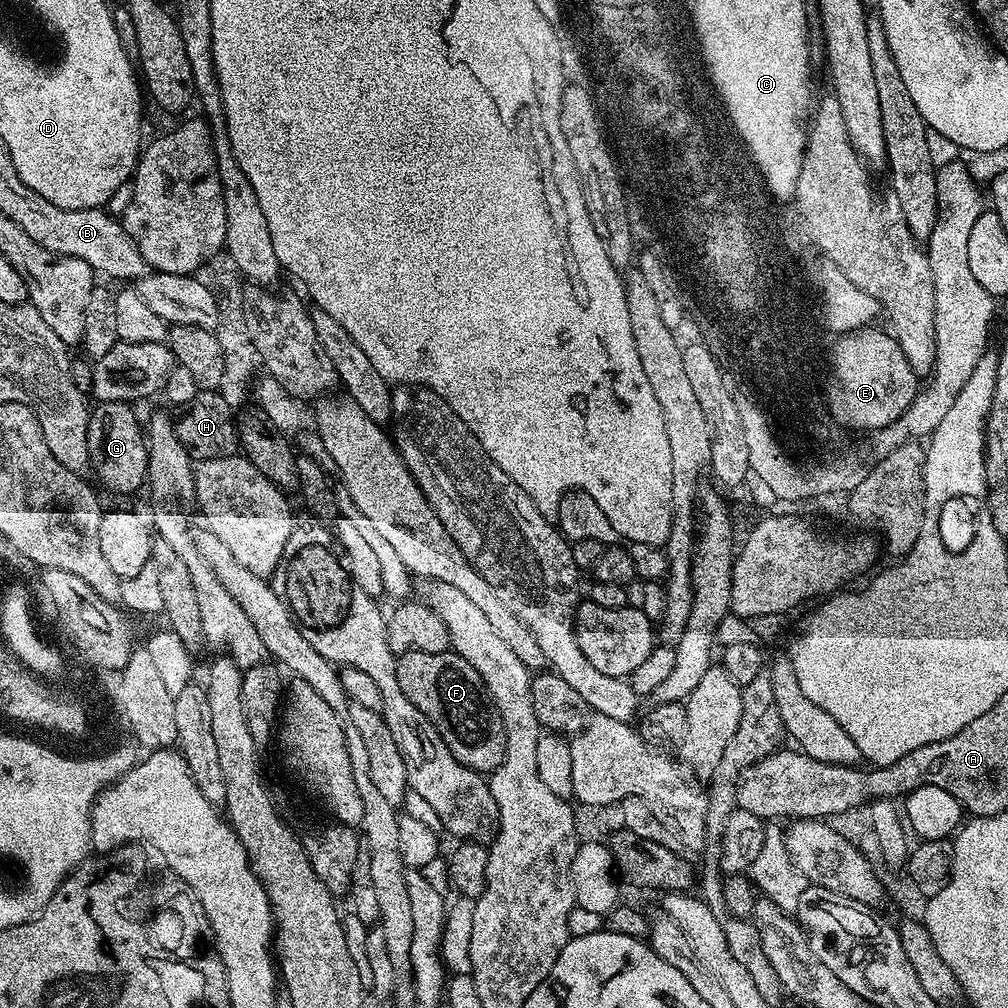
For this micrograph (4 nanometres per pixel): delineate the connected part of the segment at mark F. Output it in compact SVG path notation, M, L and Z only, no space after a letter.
M451 650L438 654L402 652L396 656L396 673L402 694L430 718L459 764L481 774L490 774L500 765L506 754L506 730L478 670L466 658Z

